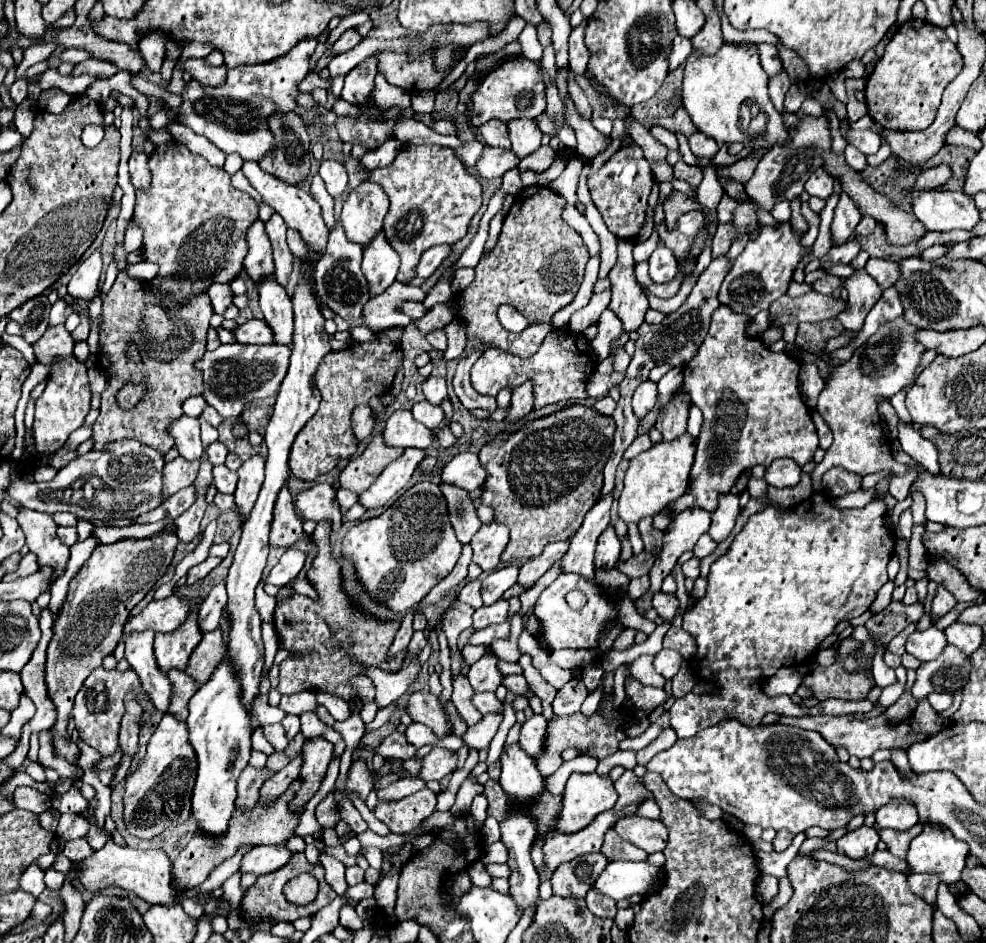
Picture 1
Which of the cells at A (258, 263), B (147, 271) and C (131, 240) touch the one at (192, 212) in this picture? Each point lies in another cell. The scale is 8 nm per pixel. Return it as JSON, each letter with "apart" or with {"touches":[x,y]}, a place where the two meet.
{"A":{"touches":[247,243]},"B":{"touches":[157,271]},"C":{"touches":[141,232]}}

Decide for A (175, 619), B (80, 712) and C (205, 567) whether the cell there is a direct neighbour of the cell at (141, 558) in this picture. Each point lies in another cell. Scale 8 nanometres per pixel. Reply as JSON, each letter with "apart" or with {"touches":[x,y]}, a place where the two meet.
{"A":{"touches":[123,626]},"B":{"touches":[80,688]},"C":"apart"}

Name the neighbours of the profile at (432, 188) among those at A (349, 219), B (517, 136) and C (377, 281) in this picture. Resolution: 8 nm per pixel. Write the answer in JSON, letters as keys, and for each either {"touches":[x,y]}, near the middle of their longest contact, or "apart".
{"A":{"touches":[387,198]},"B":"apart","C":{"touches":[395,250]}}

